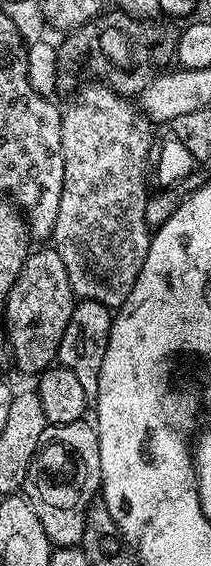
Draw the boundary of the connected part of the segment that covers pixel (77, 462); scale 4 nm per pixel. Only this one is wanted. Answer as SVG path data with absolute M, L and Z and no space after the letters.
M87 421L49 426L32 458L22 487L23 497L34 508L53 547L79 547L86 525L87 508L101 493L100 445L95 425Z

